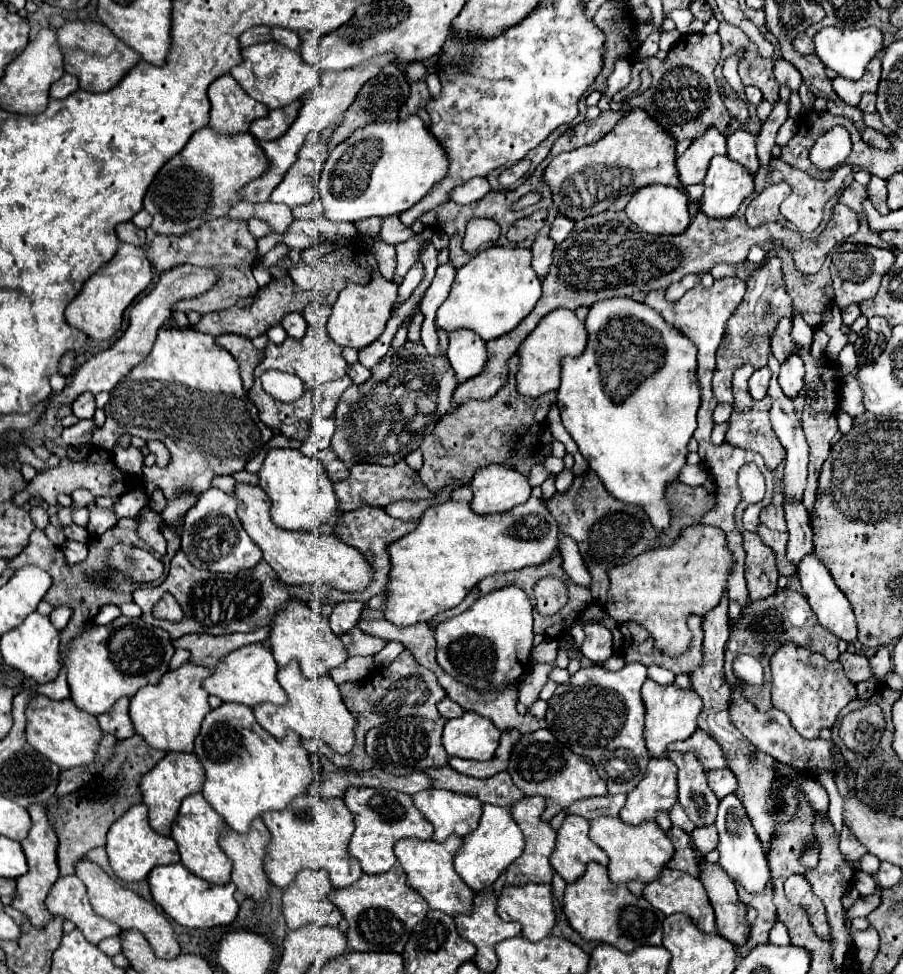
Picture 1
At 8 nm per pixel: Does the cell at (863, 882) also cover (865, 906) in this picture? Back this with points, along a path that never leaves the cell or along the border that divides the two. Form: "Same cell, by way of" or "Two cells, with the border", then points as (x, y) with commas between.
Two cells, with the border (860, 897), (865, 897), (874, 894), (876, 891), (878, 891)

